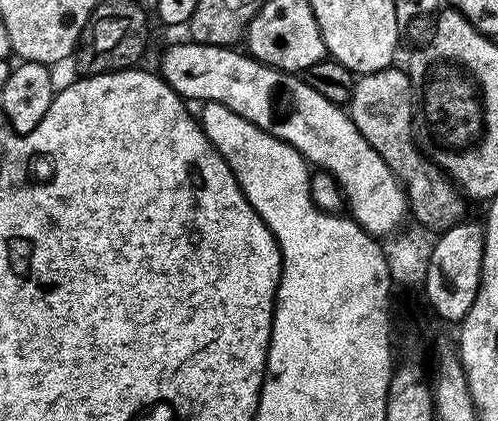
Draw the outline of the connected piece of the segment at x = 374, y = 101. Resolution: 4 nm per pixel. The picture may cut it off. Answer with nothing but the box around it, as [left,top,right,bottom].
[347,65,467,232]

